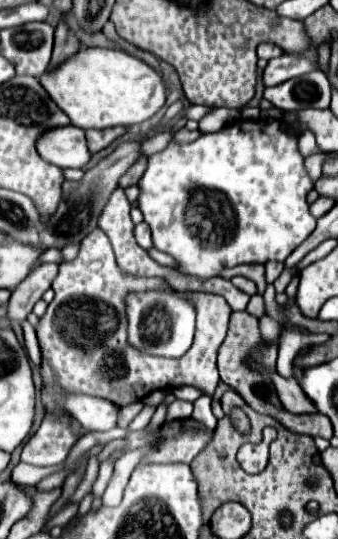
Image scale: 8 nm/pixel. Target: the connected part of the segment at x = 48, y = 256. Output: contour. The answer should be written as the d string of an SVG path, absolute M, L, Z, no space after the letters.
M55 248L47 249L33 265L31 271L42 264L49 262L60 264L62 262L61 251Z

